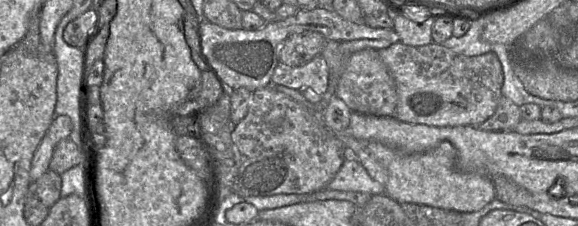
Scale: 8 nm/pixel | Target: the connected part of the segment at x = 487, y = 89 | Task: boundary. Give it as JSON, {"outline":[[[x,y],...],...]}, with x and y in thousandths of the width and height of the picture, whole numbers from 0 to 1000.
{"outline":[[[689,181],[670,212],[656,217],[654,239],[685,367],[689,442],[682,518],[692,535],[756,562],[827,558],[855,504],[870,425],[869,288],[853,230],[806,248],[753,186],[734,204],[709,204]]]}

